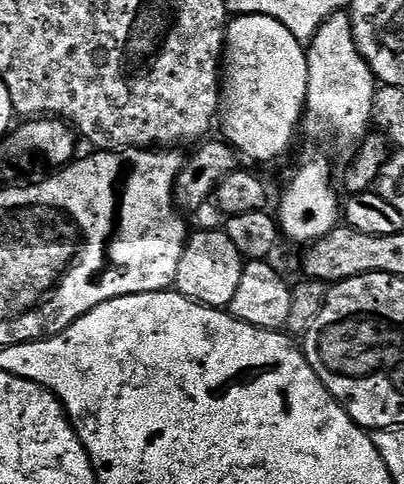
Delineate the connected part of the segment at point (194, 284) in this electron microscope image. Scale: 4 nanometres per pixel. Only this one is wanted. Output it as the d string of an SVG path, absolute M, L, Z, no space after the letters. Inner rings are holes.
M206 229L203 233L189 234L184 255L180 255L180 267L176 267L173 288L201 305L225 310L232 303L232 295L240 287L240 275L244 259L236 251L232 239L221 229Z

